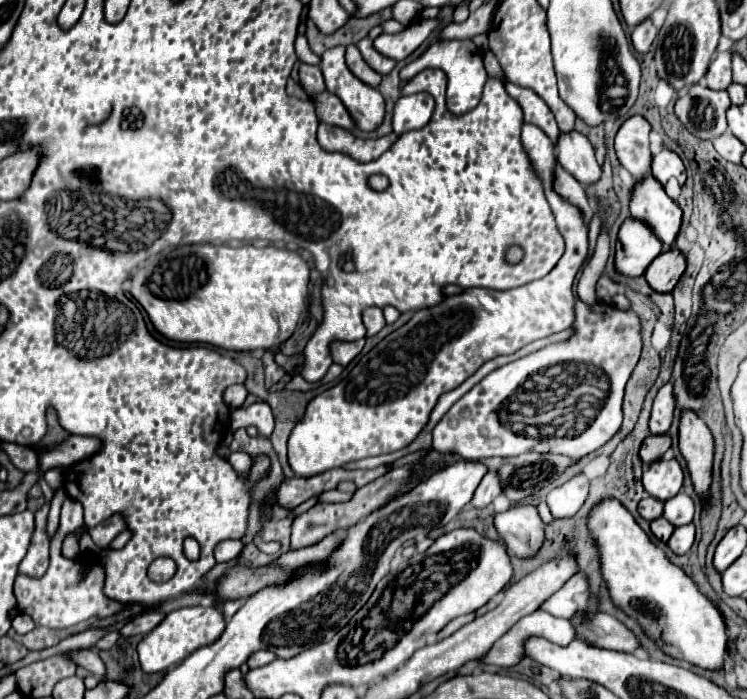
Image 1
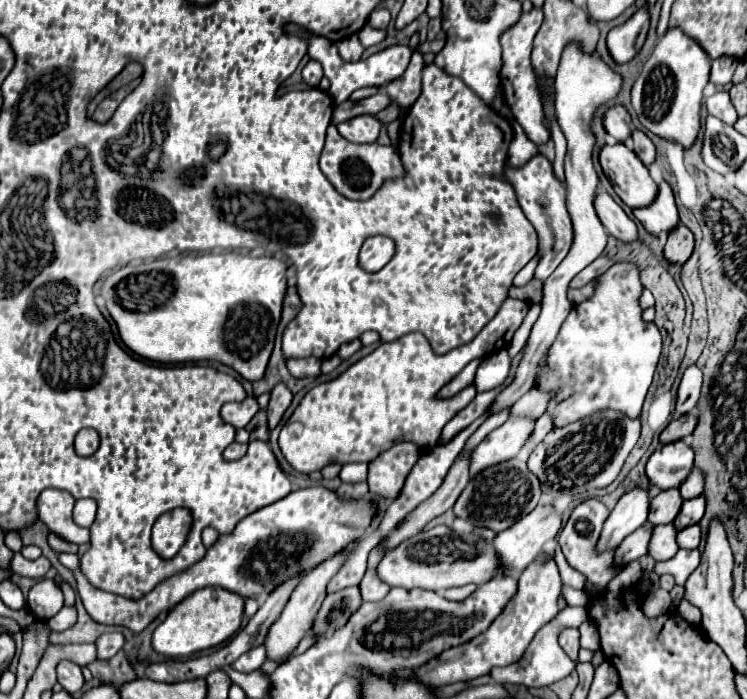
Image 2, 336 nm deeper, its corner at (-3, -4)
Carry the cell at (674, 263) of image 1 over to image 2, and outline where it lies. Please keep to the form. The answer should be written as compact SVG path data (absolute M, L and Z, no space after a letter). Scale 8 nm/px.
M679 224L675 232L669 234L665 244L665 258L673 264L685 264L693 252L693 234L685 226Z

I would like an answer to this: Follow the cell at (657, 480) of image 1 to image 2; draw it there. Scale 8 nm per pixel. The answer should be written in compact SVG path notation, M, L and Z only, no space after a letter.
M683 440L657 448L647 460L647 476L659 490L679 488L693 470L693 450Z

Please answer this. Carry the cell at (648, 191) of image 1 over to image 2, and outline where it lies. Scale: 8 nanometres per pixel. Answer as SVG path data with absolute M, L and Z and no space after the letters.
M625 144L603 146L599 162L617 196L629 208L649 206L657 198L657 184L651 180L649 170Z

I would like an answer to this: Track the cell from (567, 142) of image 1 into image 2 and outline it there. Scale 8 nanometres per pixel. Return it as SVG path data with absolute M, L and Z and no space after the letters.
M607 192L597 194L595 212L611 236L615 236L623 242L631 242L637 238L637 226Z

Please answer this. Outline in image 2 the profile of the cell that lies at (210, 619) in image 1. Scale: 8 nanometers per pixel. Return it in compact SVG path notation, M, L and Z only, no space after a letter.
M201 588L181 600L167 618L155 628L151 646L167 658L187 658L191 654L215 648L229 640L241 626L243 598L223 588Z

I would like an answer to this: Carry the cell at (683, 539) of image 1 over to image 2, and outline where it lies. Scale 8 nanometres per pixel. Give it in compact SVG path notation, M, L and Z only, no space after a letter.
M689 526L685 530L681 530L677 534L677 544L679 548L697 548L699 546L699 540L701 540L701 530L699 526Z

